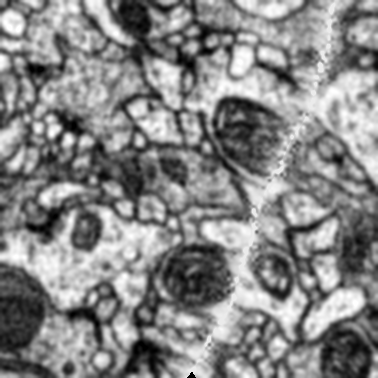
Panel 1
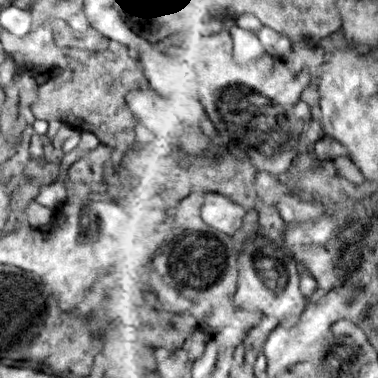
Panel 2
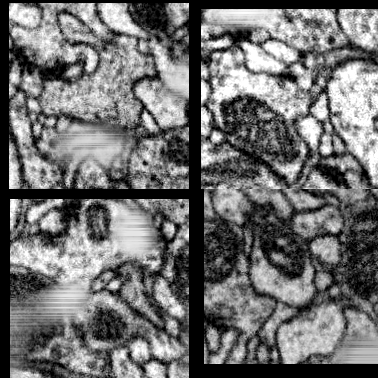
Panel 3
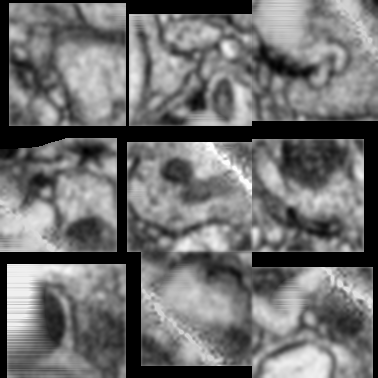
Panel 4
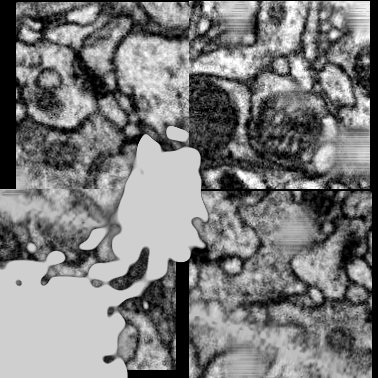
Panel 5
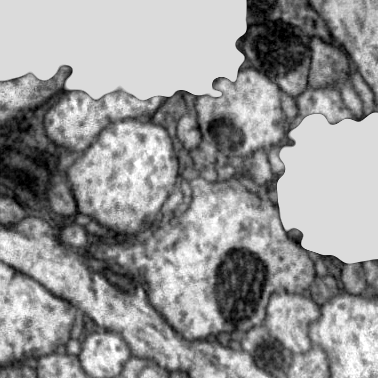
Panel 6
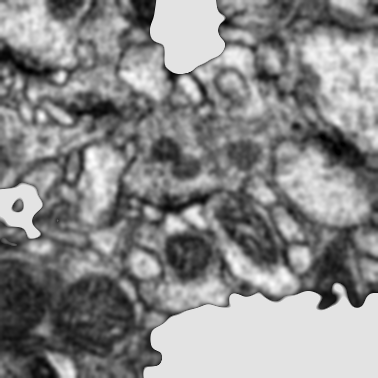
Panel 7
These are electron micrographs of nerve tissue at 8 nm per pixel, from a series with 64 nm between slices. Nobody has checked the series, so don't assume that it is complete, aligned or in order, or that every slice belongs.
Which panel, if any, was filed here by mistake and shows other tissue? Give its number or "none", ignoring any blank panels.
6

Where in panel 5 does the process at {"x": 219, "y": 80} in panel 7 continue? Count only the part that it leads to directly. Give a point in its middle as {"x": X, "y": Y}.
{"x": 50, "y": 80}

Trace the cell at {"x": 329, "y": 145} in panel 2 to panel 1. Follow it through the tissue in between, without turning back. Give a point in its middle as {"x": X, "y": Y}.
{"x": 329, "y": 148}

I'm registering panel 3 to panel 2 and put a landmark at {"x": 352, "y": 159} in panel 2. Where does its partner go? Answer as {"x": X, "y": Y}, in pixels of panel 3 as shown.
{"x": 363, "y": 175}

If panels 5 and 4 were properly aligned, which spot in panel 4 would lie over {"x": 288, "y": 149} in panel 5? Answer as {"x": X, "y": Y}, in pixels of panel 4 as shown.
{"x": 113, "y": 354}

